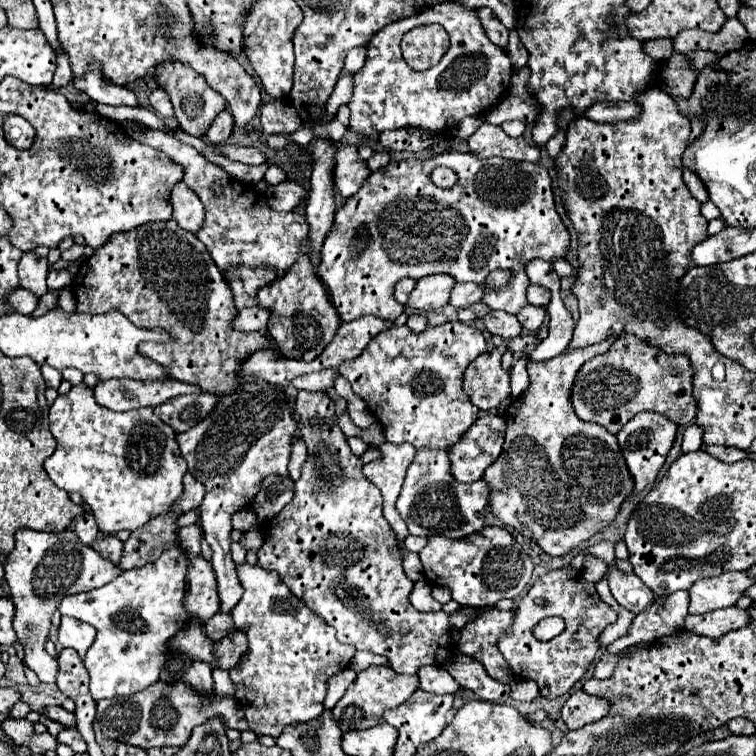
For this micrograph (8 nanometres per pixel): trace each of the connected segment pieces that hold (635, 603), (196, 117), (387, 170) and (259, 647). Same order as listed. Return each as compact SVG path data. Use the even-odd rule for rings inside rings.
M614 563L608 565L608 585L614 599L632 613L648 609L654 601L654 593L634 573L624 573Z
M162 63L156 67L154 71L154 79L158 83L158 87L162 87L168 97L172 99L174 111L176 111L176 119L182 127L182 131L186 131L192 137L202 137L204 131L208 129L208 125L214 121L214 117L226 109L226 101L220 93L216 93L210 85L206 85L204 75L192 71L190 65L184 63Z
M450 151L428 159L390 161L386 167L372 171L360 191L352 195L336 213L332 231L322 245L318 275L332 297L338 317L344 323L362 315L394 321L402 313L398 311L398 303L394 299L396 281L404 277L420 279L436 273L450 275L454 281L472 281L482 285L482 303L488 309L518 313L528 303L526 289L530 281L526 275L526 263L532 259L544 259L548 263L564 259L568 255L568 247L570 235L556 213L550 175L540 163L516 163L502 157L478 159L472 153ZM440 165L458 173L458 183L452 189L438 189L430 181L430 173ZM496 269L506 269L512 273L504 289L492 289L484 283Z
M244 561L236 565L236 573L244 595L232 609L232 619L234 627L248 635L248 655L240 669L234 665L228 673L250 731L258 737L280 737L286 727L320 717L328 679L348 667L356 649L340 643L336 631L314 615L304 601L298 601L274 571Z

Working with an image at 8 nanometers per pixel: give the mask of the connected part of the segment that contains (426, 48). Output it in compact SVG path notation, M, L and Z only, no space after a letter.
M420 25L402 39L402 55L412 69L424 71L434 67L449 46L449 35L440 25Z

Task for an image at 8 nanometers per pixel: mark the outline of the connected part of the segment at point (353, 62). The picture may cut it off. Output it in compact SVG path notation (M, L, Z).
M356 47L356 49L348 51L344 67L346 67L346 71L356 73L364 65L364 61L366 61L366 47Z

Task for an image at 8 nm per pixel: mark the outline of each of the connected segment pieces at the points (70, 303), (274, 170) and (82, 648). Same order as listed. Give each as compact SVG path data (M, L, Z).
M64 287L58 291L58 299L56 299L56 305L62 307L64 311L76 311L76 299L72 295L72 289L70 287Z
M270 165L268 171L266 171L266 175L264 175L264 181L266 181L268 185L278 185L278 183L286 181L286 173L284 173L280 167Z
M62 617L62 623L58 627L58 641L62 647L76 649L80 659L84 659L88 647L94 643L94 637L96 629L92 625L74 621L74 617Z

